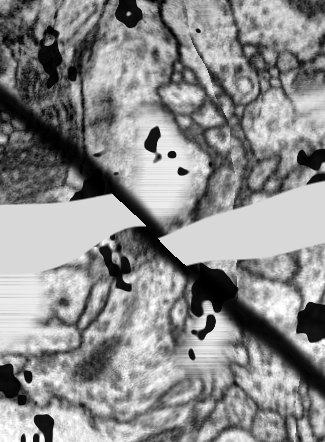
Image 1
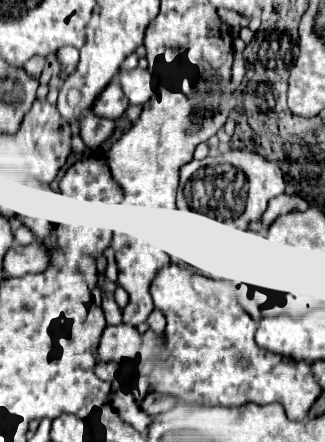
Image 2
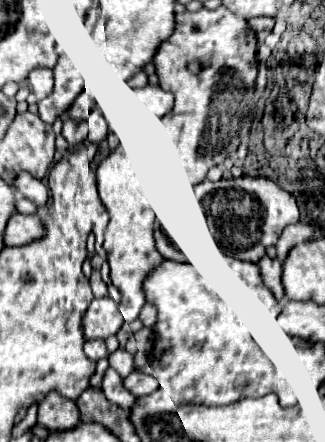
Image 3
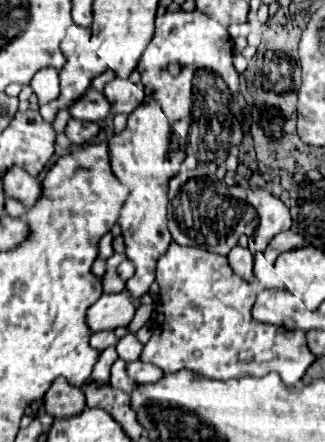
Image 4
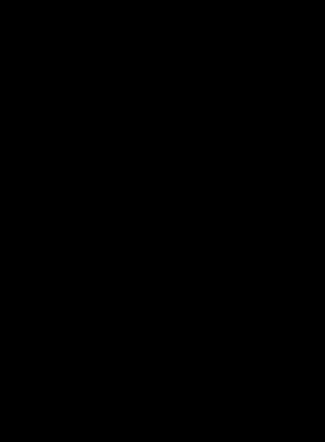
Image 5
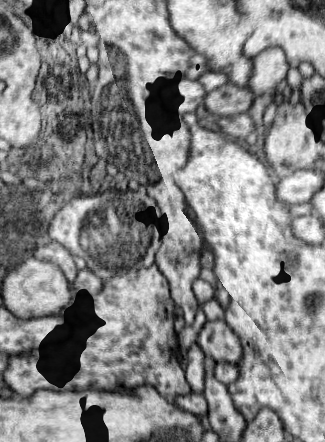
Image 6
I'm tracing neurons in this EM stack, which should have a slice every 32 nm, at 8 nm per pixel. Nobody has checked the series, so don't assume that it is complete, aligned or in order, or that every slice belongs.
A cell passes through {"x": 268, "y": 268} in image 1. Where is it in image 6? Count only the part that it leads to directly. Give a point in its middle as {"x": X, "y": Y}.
{"x": 307, "y": 227}

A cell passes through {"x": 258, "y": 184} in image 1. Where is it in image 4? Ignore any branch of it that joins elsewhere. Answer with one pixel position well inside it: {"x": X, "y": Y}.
{"x": 17, "y": 184}

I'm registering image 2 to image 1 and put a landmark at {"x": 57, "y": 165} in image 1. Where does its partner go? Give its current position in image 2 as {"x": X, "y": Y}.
{"x": 293, "y": 172}

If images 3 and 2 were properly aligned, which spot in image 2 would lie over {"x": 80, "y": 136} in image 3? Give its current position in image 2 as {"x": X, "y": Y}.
{"x": 98, "y": 136}

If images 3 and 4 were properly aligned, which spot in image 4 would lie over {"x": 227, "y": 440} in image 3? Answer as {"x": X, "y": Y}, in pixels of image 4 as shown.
{"x": 229, "y": 417}

